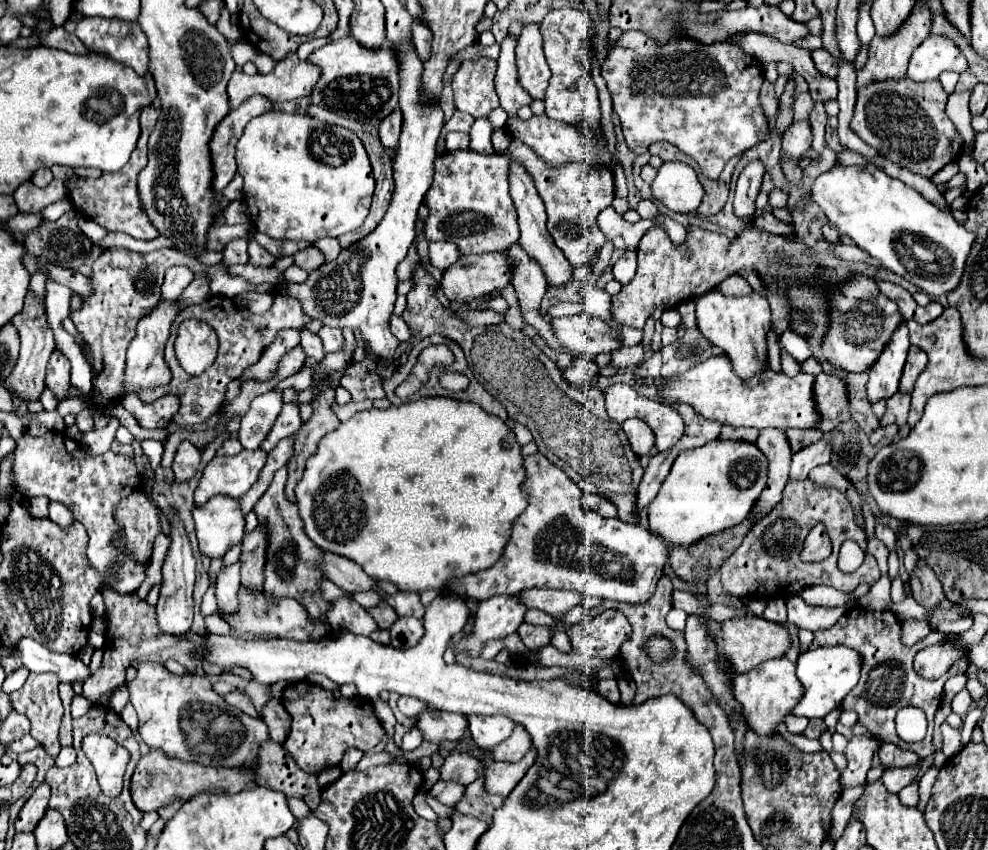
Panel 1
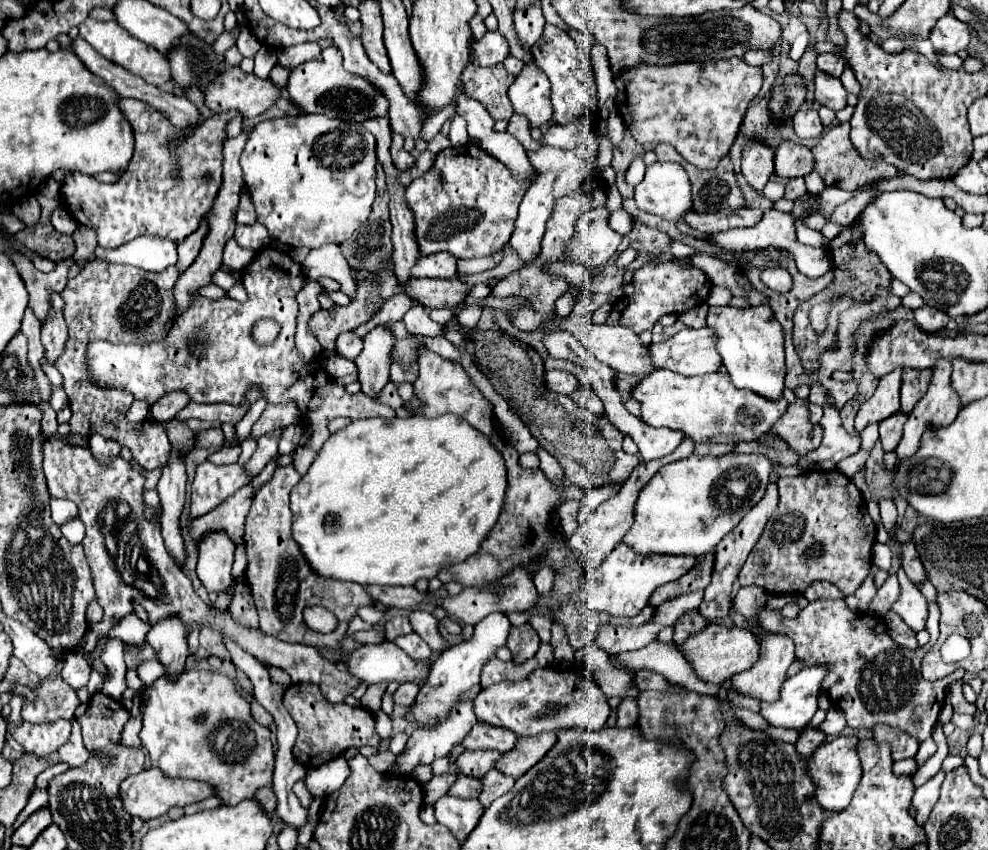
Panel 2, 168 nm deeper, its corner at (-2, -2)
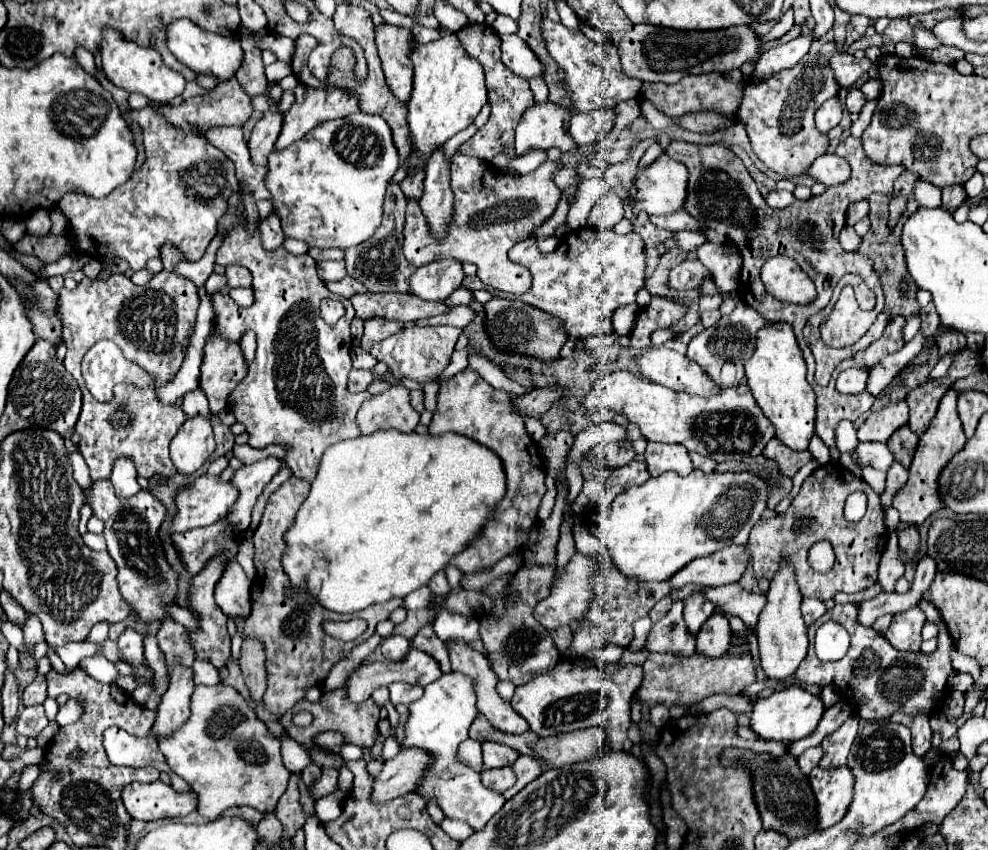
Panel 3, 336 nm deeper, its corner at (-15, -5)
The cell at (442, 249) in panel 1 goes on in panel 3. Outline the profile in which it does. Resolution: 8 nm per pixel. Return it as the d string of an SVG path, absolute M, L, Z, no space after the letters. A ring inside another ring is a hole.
M441 259L441 261L419 267L411 275L411 293L427 301L447 299L461 285L463 277L465 273L459 261Z

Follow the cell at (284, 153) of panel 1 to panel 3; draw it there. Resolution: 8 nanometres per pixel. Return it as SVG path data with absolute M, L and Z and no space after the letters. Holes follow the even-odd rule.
M353 113L313 127L305 137L281 151L273 149L267 159L265 185L271 193L271 205L281 219L285 237L301 239L309 247L317 249L349 249L367 241L379 227L385 189L397 167L397 151L385 119L379 115Z

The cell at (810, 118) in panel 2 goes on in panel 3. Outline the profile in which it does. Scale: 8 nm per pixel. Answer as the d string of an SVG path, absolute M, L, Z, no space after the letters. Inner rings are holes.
M837 97L825 101L825 103L817 109L817 113L815 113L815 125L817 125L817 129L819 129L821 133L827 133L827 131L833 129L835 125L839 125L841 113L843 113L843 105L841 105L841 101L839 101Z

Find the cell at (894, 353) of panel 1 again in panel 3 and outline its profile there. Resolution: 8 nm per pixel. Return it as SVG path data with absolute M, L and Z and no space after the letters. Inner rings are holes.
M901 399L895 405L887 405L881 411L869 415L869 419L859 427L857 437L859 441L887 443L891 433L895 433L897 427L905 425L907 421L909 421L909 405L905 399Z

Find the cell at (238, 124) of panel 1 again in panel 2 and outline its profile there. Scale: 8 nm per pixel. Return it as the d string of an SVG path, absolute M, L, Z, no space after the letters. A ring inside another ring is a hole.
M122 98L120 110L130 120L136 140L128 170L114 184L98 182L94 176L68 172L60 188L60 200L74 220L82 222L84 214L88 220L86 226L90 224L90 228L94 228L100 246L118 248L144 234L166 236L180 244L186 236L196 232L200 220L214 204L222 184L225 127L230 119L242 116L236 110L215 114L199 124L195 131L186 132L174 128L162 114L154 112L154 108L144 102ZM178 135L182 142L174 148L168 142Z

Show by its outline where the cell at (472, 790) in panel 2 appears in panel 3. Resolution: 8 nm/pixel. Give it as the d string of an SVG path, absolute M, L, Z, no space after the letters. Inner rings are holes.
M511 767L487 769L487 771L481 773L481 783L483 783L483 787L489 787L493 791L503 793L505 789L509 789L515 783L515 775L513 775Z

